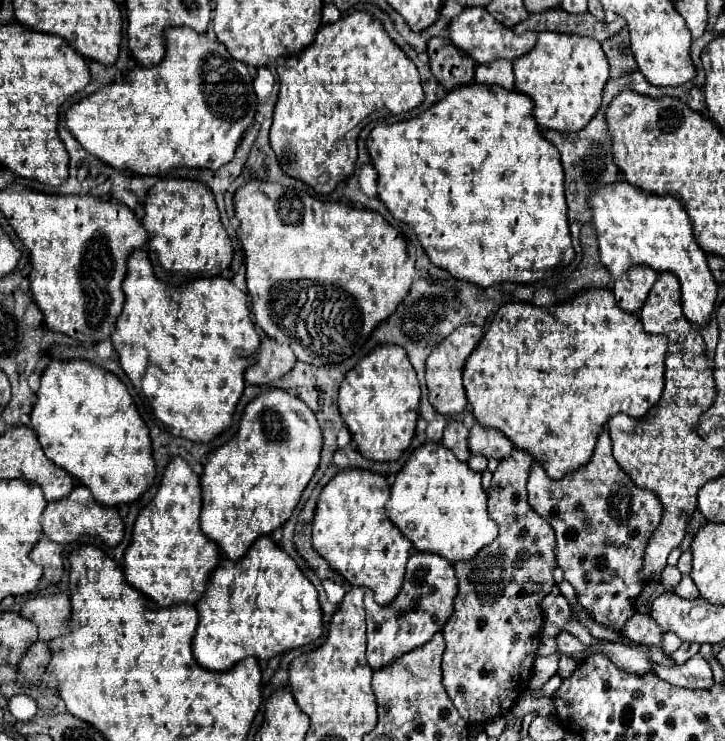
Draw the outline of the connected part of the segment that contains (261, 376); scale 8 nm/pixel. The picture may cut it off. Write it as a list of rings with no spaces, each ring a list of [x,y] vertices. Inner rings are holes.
[[[271,337],[261,339],[259,349],[253,355],[255,363],[245,369],[245,381],[253,385],[269,385],[287,371],[293,369],[297,357],[293,355],[289,343],[279,343]]]

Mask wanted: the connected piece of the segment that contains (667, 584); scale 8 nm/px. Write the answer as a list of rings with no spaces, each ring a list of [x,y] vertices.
[[[665,567],[663,575],[661,575],[661,583],[667,591],[671,591],[671,587],[675,587],[679,583],[679,579],[681,579],[681,573],[677,567]]]

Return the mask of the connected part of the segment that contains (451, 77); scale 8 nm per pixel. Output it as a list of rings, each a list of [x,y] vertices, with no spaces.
[[[431,37],[427,43],[427,53],[431,73],[447,91],[473,79],[475,61],[455,47],[447,37]]]

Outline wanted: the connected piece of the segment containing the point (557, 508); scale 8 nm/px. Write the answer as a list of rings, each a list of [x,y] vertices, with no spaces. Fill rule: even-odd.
[[[601,429],[597,437],[597,445],[589,463],[579,467],[577,471],[561,477],[551,479],[545,469],[535,461],[529,473],[529,505],[545,519],[555,531],[557,537],[557,561],[565,573],[565,579],[577,591],[577,599],[583,607],[587,607],[597,623],[609,625],[615,631],[621,631],[623,623],[635,613],[635,599],[641,593],[641,585],[637,583],[637,571],[641,569],[641,555],[645,551],[645,543],[653,533],[653,527],[661,521],[661,503],[657,495],[649,489],[637,487],[629,475],[619,467],[619,463],[611,455],[611,439],[607,429]]]

